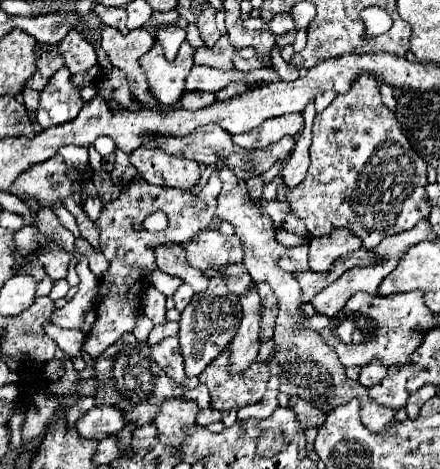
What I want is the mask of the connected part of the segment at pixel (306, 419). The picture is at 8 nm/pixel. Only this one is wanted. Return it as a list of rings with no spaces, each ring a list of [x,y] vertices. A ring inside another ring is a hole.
[[[293,396],[293,398],[289,400],[289,408],[295,410],[297,420],[301,422],[301,428],[303,428],[303,430],[305,430],[307,426],[317,426],[317,428],[319,428],[319,426],[325,422],[323,410],[319,410],[317,406],[313,406],[313,402],[305,402],[303,398]]]

